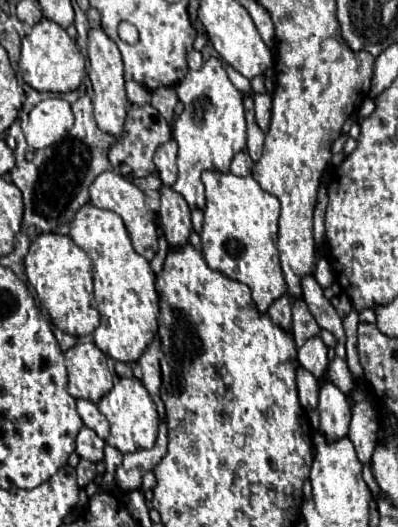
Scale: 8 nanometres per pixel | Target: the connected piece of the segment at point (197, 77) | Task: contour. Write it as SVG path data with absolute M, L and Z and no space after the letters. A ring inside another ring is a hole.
M209 57L199 71L189 71L175 85L179 101L185 105L183 113L173 125L173 139L179 145L177 167L179 179L173 185L177 193L185 197L191 209L205 207L205 190L201 183L201 173L207 169L227 173L235 153L243 151L247 145L247 125L243 113L243 97L229 81L225 67L217 57Z

